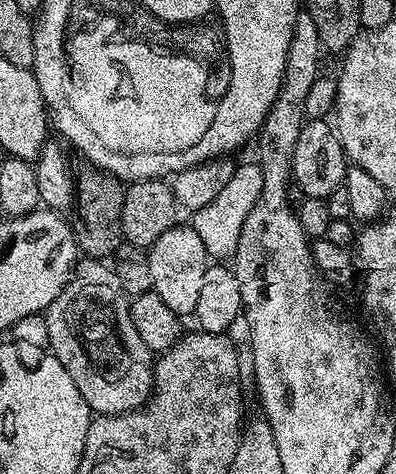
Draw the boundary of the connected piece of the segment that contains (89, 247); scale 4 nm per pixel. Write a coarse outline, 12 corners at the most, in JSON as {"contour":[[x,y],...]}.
{"contour":[[102,168],[75,176],[73,235],[104,261],[123,243],[126,185]]}

